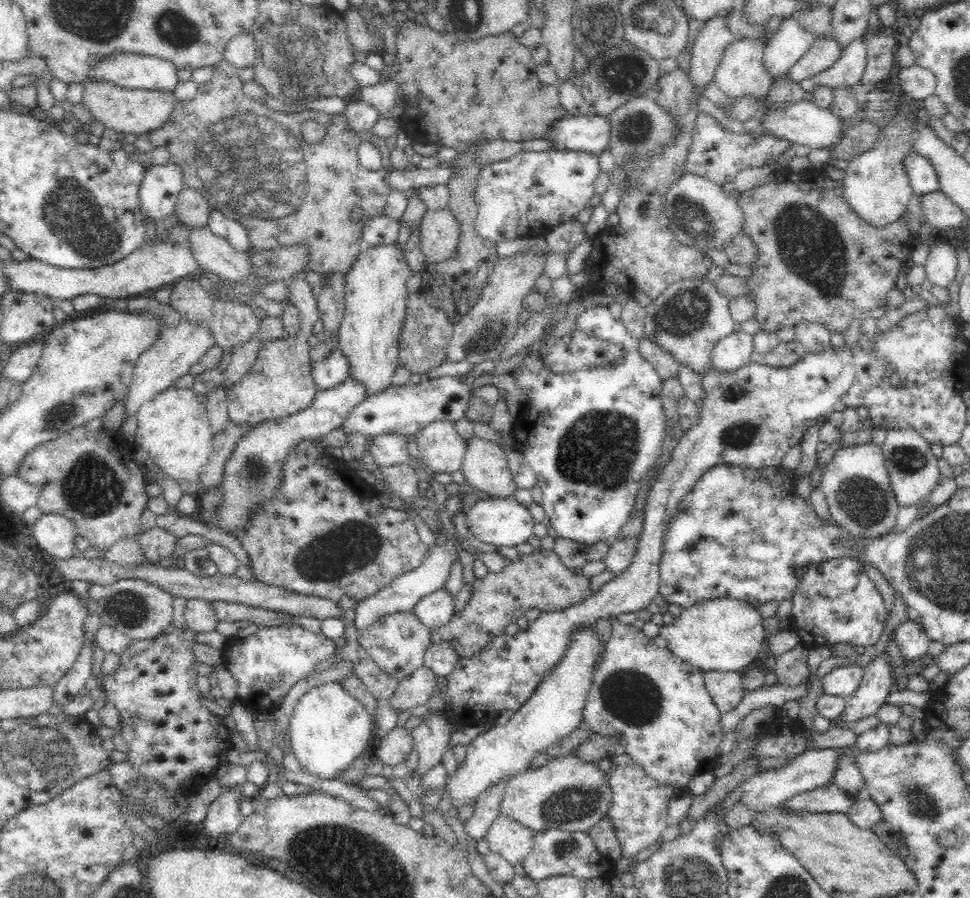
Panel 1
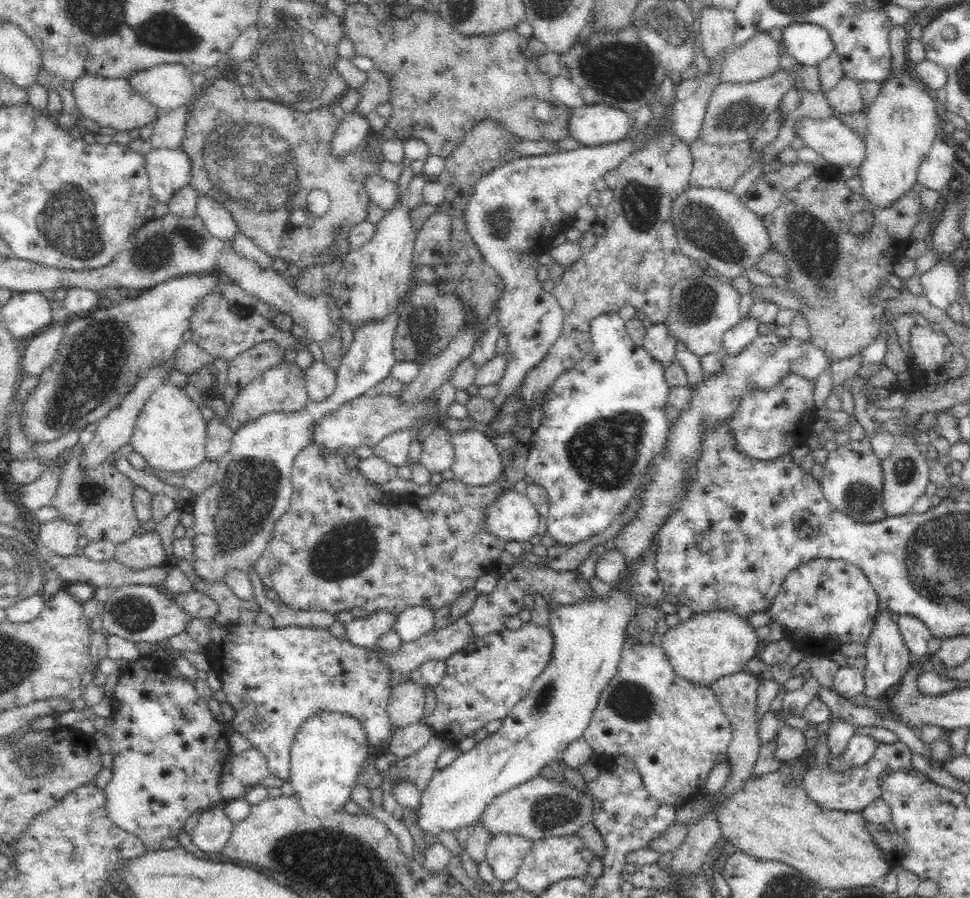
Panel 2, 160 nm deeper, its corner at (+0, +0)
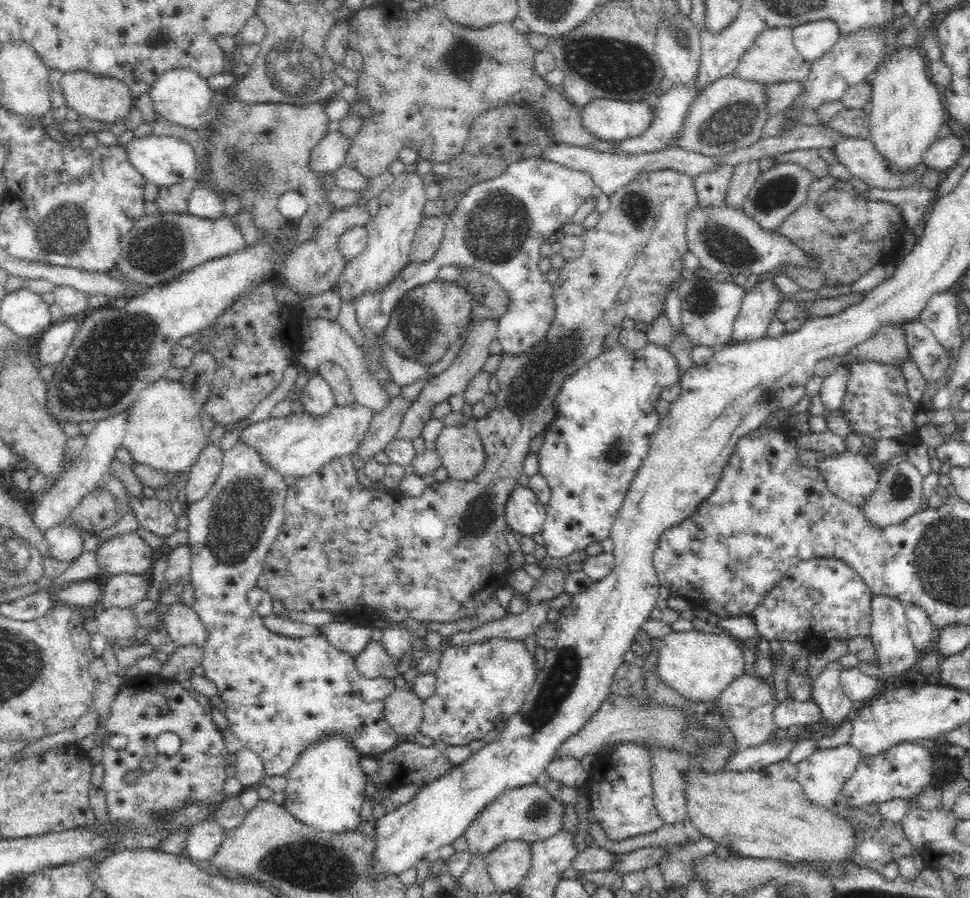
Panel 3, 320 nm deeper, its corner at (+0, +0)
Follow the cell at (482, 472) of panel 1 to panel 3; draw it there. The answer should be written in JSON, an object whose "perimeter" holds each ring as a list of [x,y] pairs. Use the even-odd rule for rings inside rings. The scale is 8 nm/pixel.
{"perimeter":[[[472,423],[466,426],[442,427],[441,432],[432,444],[435,445],[441,466],[447,470],[448,477],[454,478],[456,481],[474,478],[480,472],[480,468],[484,466],[485,451],[483,443]]]}

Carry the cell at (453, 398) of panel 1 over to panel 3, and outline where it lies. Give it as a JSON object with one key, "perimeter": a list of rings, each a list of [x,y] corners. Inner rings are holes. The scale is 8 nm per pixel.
{"perimeter":[[[354,403],[348,406],[335,405],[323,417],[312,417],[308,413],[295,416],[270,417],[250,424],[241,430],[239,442],[250,446],[260,454],[266,467],[272,467],[280,477],[292,484],[296,479],[309,477],[334,458],[354,454],[362,438],[368,432],[373,414],[370,409]]]}

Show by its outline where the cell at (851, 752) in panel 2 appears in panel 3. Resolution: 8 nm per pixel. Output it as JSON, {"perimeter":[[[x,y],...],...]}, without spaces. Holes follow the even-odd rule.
{"perimeter":[[[840,745],[827,750],[816,749],[811,755],[795,764],[798,783],[802,787],[805,798],[819,808],[830,809],[837,803],[846,780],[851,777],[860,761],[860,755],[850,745]]]}

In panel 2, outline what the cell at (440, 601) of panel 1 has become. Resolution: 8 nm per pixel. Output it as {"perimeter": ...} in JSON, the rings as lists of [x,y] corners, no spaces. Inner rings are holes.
{"perimeter":[[[426,605],[408,607],[397,614],[392,629],[398,633],[400,642],[414,642],[420,636],[433,630],[434,608]]]}

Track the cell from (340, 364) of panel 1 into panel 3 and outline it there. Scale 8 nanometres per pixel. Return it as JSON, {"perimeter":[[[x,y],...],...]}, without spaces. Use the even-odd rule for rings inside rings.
{"perimeter":[[[319,375],[308,381],[300,396],[300,403],[304,413],[312,417],[323,417],[335,407],[332,390]]]}

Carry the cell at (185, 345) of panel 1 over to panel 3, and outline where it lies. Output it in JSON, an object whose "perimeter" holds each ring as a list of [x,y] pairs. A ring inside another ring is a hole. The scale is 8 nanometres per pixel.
{"perimeter":[[[120,413],[110,418],[97,421],[94,428],[87,434],[86,446],[75,458],[70,468],[57,480],[56,483],[43,492],[40,500],[37,502],[37,508],[34,510],[32,521],[34,527],[45,534],[49,528],[67,524],[69,516],[74,508],[80,504],[89,492],[95,489],[96,483],[102,480],[110,471],[111,462],[115,460],[116,450],[124,441],[124,430],[127,426],[127,413]]]}

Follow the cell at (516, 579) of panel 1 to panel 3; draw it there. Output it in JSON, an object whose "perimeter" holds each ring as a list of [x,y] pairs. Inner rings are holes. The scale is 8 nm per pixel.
{"perimeter":[[[370,641],[362,652],[354,655],[354,665],[364,678],[389,678],[396,676],[398,660],[386,653],[386,648],[378,641]]]}

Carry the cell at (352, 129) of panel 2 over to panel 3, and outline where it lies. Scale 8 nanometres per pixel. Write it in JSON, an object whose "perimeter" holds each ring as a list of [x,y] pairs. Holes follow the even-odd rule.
{"perimeter":[[[339,131],[324,135],[310,153],[308,169],[312,169],[314,173],[330,173],[340,168],[351,143],[352,139],[342,137]]]}

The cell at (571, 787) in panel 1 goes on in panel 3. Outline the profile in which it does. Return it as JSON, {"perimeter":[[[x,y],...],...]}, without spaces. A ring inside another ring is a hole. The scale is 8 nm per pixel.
{"perimeter":[[[536,783],[515,789],[507,789],[468,826],[464,839],[468,844],[466,852],[471,856],[486,856],[504,841],[520,840],[529,844],[544,841],[557,834],[562,828],[562,816],[565,805],[553,797]]]}

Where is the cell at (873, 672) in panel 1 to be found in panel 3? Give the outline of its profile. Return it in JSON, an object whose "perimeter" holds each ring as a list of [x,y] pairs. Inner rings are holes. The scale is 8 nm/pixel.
{"perimeter":[[[874,595],[870,600],[870,606],[871,631],[869,635],[876,649],[877,665],[882,676],[881,681],[888,676],[900,676],[908,668],[912,668],[916,658],[921,655],[909,635],[905,607],[898,599],[883,595]]]}

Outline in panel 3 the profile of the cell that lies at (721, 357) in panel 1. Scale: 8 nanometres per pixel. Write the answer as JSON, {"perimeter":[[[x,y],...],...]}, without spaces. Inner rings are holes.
{"perimeter":[[[774,274],[760,276],[758,283],[745,294],[731,337],[736,343],[765,337],[770,323],[776,318],[776,310],[785,301],[785,294],[774,282]]]}

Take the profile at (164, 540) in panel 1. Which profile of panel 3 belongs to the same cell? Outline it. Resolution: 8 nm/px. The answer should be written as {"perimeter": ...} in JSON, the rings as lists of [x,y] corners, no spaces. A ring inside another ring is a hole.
{"perimeter":[[[136,531],[119,534],[99,545],[96,561],[100,573],[148,575],[153,566],[153,548]]]}

